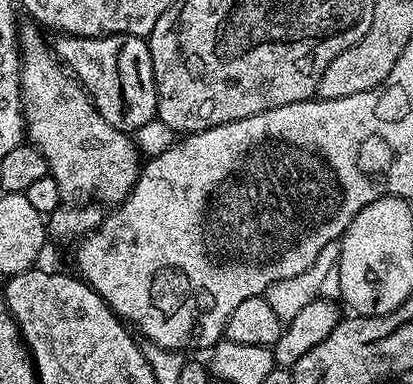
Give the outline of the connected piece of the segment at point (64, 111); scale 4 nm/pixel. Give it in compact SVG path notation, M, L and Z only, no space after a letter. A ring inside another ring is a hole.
M21 23L18 28L20 45L20 96L24 99L24 127L26 136L35 144L48 163L48 175L58 182L61 197L97 196L108 206L121 203L132 192L142 169L142 153L129 133L120 132L94 106L88 91L77 82L76 77L61 64L55 51L44 41L45 33L35 23Z

